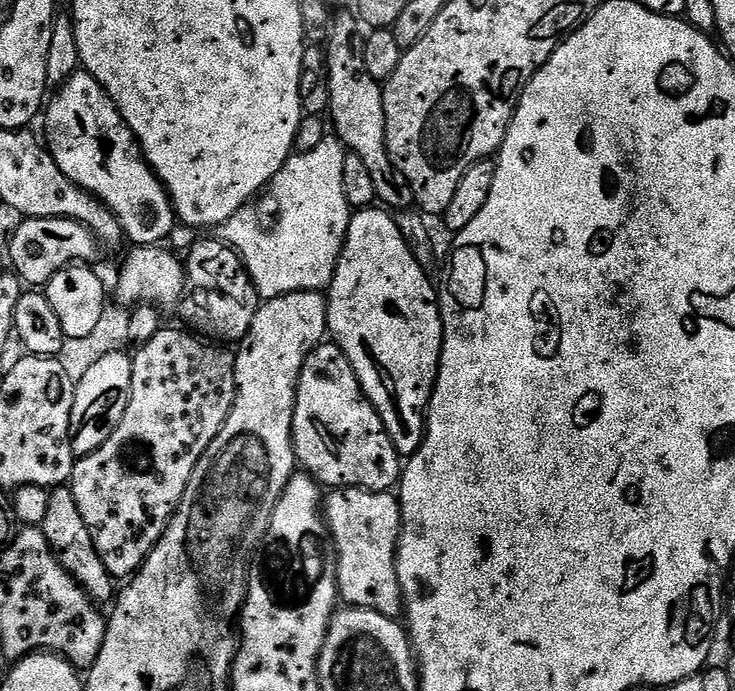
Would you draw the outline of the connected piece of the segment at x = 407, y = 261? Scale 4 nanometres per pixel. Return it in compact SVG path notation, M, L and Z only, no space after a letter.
M373 206L353 211L340 261L326 292L331 339L346 354L350 366L354 366L362 390L378 410L394 446L404 458L414 455L424 441L428 404L436 388L440 351L444 345L438 288L432 285L428 275L418 258L414 258L406 238L402 238L395 215L383 207Z

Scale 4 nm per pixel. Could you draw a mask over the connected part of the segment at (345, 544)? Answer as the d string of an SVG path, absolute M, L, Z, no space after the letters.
M338 488L327 493L322 511L328 521L332 538L336 541L336 581L340 587L340 600L353 608L369 608L383 616L399 617L399 612L401 615L405 611L404 590L396 569L400 533L404 531L399 499L391 491L372 492L369 488Z

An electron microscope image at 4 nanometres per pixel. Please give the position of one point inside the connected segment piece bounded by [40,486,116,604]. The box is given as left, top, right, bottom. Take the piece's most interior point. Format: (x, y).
(66, 532)

